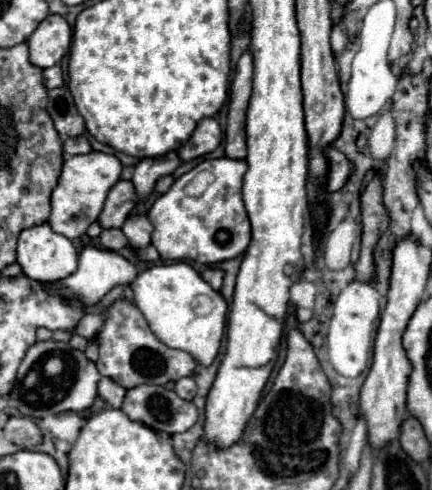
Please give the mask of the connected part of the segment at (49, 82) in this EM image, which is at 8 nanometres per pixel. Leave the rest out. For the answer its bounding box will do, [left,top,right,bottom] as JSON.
[44,64,64,88]

